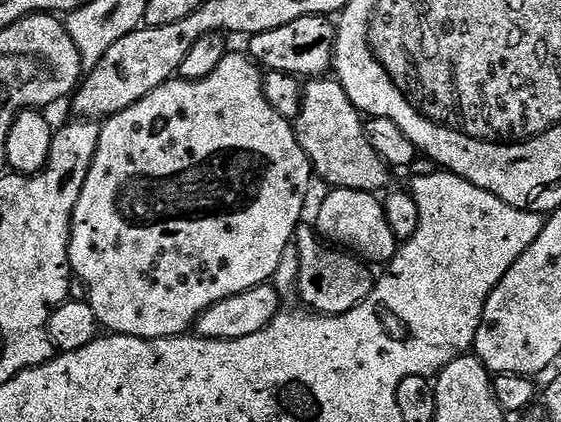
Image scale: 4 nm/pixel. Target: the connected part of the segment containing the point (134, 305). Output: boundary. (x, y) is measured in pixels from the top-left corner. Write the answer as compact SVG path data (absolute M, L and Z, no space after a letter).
M231 51L225 59L221 59L221 63L217 63L217 71L213 71L213 75L200 81L167 81L125 111L114 113L102 122L97 155L89 167L85 187L71 216L71 246L67 248L67 256L71 259L74 276L78 280L80 277L87 284L86 300L93 307L104 330L124 337L178 337L186 334L192 328L195 318L213 307L213 303L258 285L266 285L278 271L287 244L290 241L292 244L300 228L299 220L303 217L307 188L313 182L313 170L305 151L301 151L301 143L297 143L292 122L277 115L277 111L269 107L269 99L265 99L263 94L264 76L264 70L246 52Z

